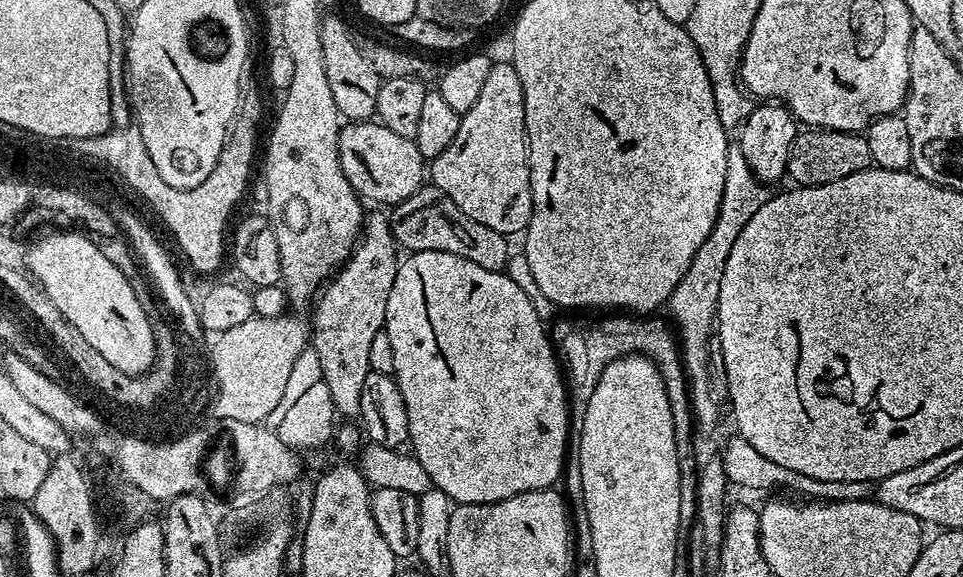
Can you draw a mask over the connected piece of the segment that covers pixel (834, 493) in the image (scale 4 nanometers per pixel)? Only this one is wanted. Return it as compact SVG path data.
M732 434L719 455L723 464L723 472L726 474L729 483L742 488L752 490L764 490L766 488L788 488L794 490L812 500L820 502L866 500L871 499L875 493L875 485L871 481L866 482L826 482L825 480L810 478L800 471L789 470L784 463L771 462L764 455L759 454L756 447L746 442L741 434Z

